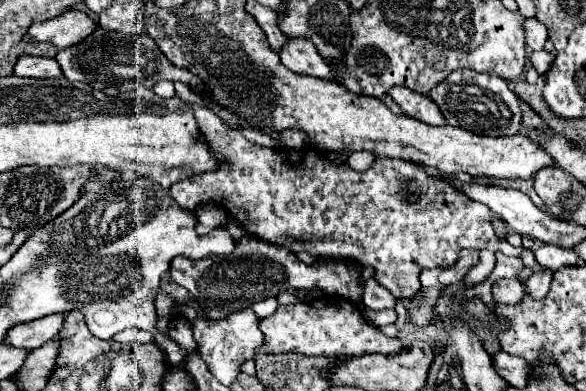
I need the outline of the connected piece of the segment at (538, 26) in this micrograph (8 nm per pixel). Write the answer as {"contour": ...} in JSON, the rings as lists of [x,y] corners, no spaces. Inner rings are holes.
{"contour":[[[526,19],[524,21],[524,31],[526,31],[526,45],[530,51],[542,51],[544,43],[548,39],[546,27],[538,19]]]}

